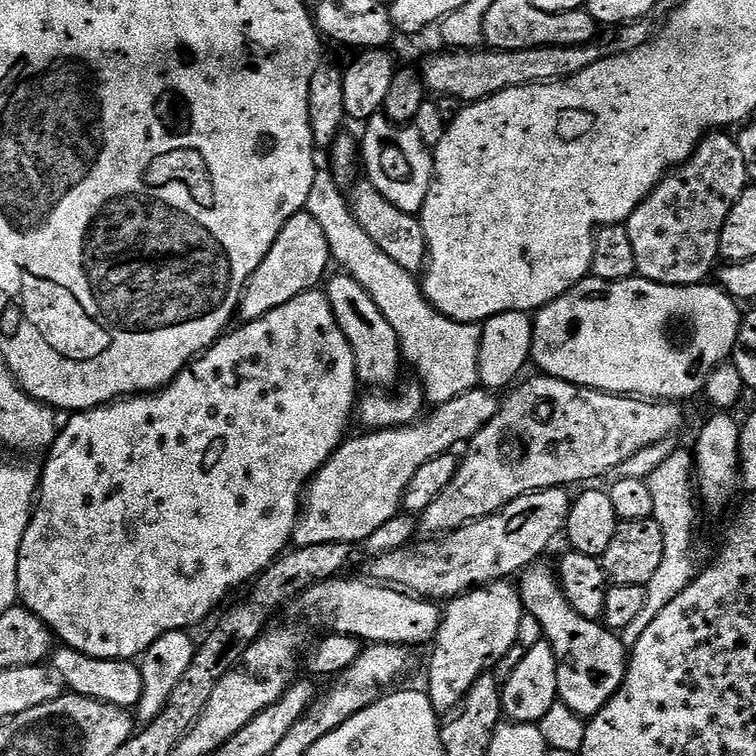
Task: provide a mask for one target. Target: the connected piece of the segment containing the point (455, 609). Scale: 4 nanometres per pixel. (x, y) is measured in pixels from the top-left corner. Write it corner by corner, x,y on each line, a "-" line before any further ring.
512,582
486,584
479,588
473,588
470,592
463,592
462,595
457,596
454,600
447,601
446,607
443,609
440,618
440,625
436,631
436,639
430,648
430,651
432,651
432,657
428,660
428,685
426,685
426,691
430,698
430,706
434,706
434,710
437,714
455,713
456,709
460,707
461,702
464,701
466,694
470,690
470,686
474,686
474,682
478,682
480,676
485,675
485,673
491,670
492,667
500,661
502,654
506,654
506,650
517,647
516,639
518,638
518,622
522,622
524,615
526,615
524,611
524,603
520,601
520,593
517,585

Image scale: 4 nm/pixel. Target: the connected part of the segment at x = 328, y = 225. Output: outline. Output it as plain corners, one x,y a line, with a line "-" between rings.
317,171
314,186
310,186
310,198
306,205
306,211
324,231
328,249
332,252
332,260
335,263
340,263
344,267
341,269
347,275
352,276
354,282
358,282
358,286
362,286
362,290
366,290
366,294
370,294
370,298
374,298
374,306
378,306
378,310
382,312
382,318
386,318
386,322
390,322
390,326
394,328
394,334
398,336
400,343
400,355
403,363
407,367
409,364
416,371
417,377
415,376
415,379
424,390
425,401
432,406
445,404
450,402
450,398
458,398
469,392
470,389
477,387
480,384
478,350
480,349
481,325
455,324
432,307
424,299
417,277
411,272
402,270
402,266
398,266
398,262
386,258
386,254
382,254
382,250
378,250
378,246
374,246
374,242
370,242
370,234
366,234
366,230
362,230
362,226
358,226
358,222
352,216
349,203
346,198
344,200
340,191
342,191
341,185
331,171

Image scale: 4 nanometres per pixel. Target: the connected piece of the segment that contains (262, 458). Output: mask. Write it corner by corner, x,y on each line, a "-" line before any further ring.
313,290
298,294
298,298
290,298
286,306
278,306
270,310
262,318
249,320
239,325
241,328
233,327
231,331
220,337
212,347
200,353
189,367
184,368
168,383
165,388
159,389
155,394
137,394
127,398
121,398
110,404
102,404
99,408
92,408
88,412
77,412
69,415
68,420
63,421
62,427
57,431
56,441
47,449
48,461
44,464
44,473
41,471
38,476
38,499
32,509
32,520
28,524
26,534
22,538
22,546
18,554
18,590
20,591
18,600
23,607
28,608
42,623
52,631
53,637
61,645
74,649
75,652
83,652
86,656
93,656
99,660
131,660
135,661
149,646
162,634
167,632
183,632
192,630
195,624
200,624
224,599
228,592
235,590
239,584
247,585
255,581
264,569
269,568
273,560
281,555
289,547
292,539
292,530
296,525
296,516
300,512
302,497
309,480
316,475
320,467
340,448
346,437
349,435
348,422
353,420
354,411
358,406
358,381
356,378
356,367
354,366
354,356
350,350
348,339
338,326
329,308
328,297
323,291

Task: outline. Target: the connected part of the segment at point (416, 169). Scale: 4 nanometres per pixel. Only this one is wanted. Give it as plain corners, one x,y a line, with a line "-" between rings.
382,114
370,117
363,125
362,168
366,179
378,190
386,202
398,210
419,214
426,202
426,194
432,181
433,153
424,147
416,129
411,126
395,126

